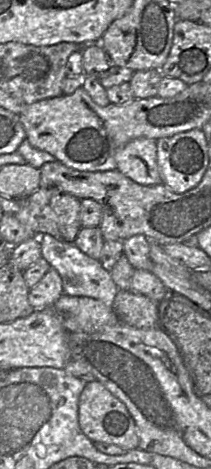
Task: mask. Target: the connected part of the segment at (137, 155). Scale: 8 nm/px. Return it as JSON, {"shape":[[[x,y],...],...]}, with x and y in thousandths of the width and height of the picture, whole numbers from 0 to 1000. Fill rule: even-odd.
{"shape":[[[649,294],[569,316],[540,337],[550,360],[635,388],[687,394],[768,390],[744,350],[735,296]]]}

